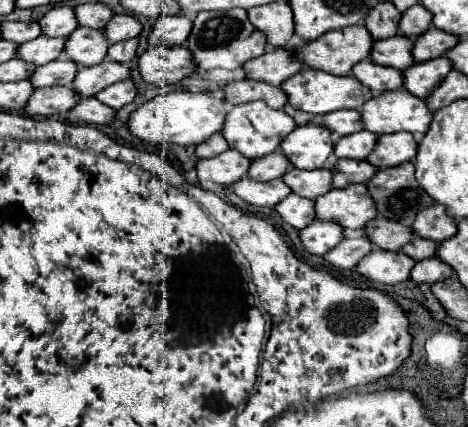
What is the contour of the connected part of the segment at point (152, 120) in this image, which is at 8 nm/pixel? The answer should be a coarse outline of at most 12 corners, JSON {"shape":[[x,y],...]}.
{"shape":[[170,92],[128,118],[146,144],[200,144],[226,118],[222,98]]}

